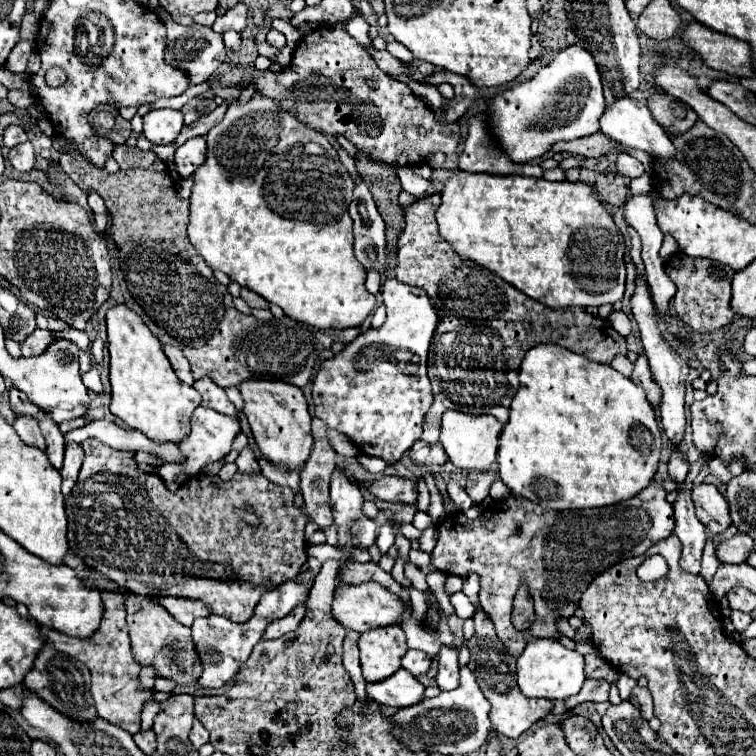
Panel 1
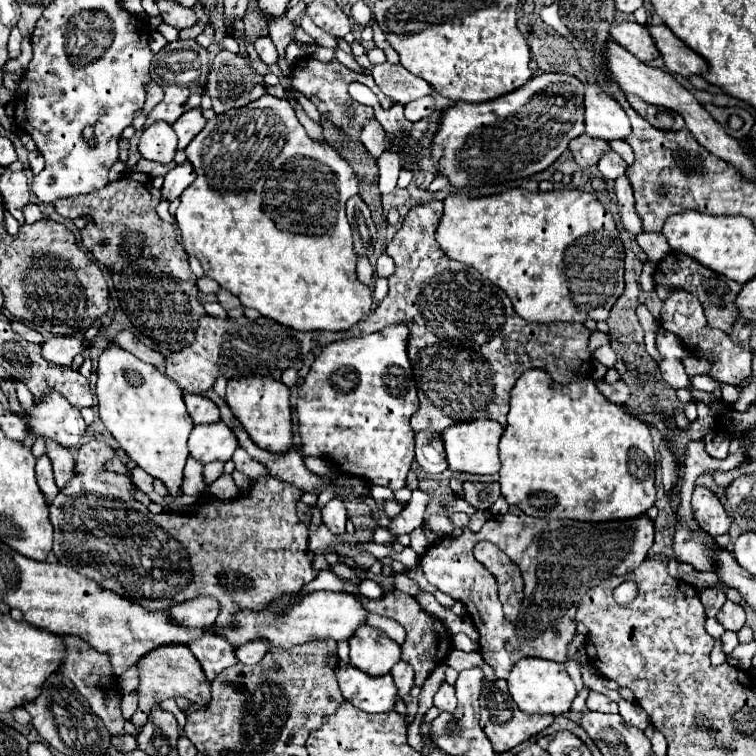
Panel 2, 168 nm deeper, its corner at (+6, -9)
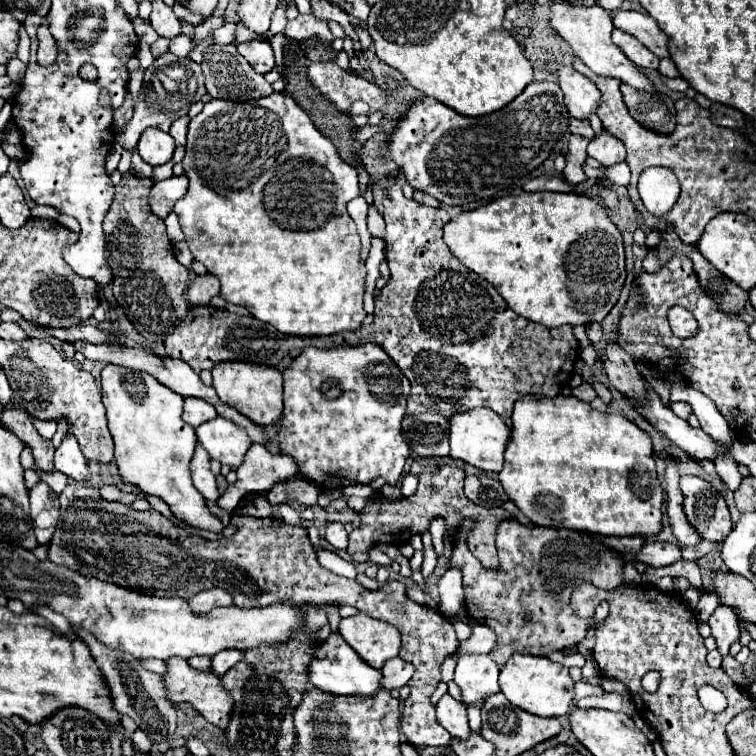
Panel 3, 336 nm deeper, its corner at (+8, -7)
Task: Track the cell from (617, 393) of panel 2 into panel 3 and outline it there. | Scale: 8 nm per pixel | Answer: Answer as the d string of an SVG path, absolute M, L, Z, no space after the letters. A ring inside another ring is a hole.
M583 383L583 385L575 387L575 389L571 391L571 395L573 395L573 397L577 397L577 399L581 399L581 401L591 401L591 399L595 399L595 397L597 397L597 395L595 395L595 391L593 391L593 387L591 387L589 383Z

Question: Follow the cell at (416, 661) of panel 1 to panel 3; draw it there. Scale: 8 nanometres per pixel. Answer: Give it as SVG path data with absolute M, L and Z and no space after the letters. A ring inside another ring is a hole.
M395 657L395 659L389 659L383 667L381 667L381 687L391 691L391 689L401 689L403 685L409 683L409 679L413 677L413 671L415 667L407 661L403 661L401 657Z

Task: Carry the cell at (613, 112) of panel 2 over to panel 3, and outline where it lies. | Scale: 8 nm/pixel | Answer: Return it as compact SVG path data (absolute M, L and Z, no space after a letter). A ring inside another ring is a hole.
M573 67L557 69L557 85L563 91L563 103L567 113L575 119L587 119L599 103L599 89Z

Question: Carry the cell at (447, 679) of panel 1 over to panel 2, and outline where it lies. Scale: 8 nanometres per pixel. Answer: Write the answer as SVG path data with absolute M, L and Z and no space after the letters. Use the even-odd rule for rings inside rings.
M447 681L441 683L439 691L435 693L435 707L439 707L441 711L453 711L457 705L457 699L455 699L455 687L449 685Z

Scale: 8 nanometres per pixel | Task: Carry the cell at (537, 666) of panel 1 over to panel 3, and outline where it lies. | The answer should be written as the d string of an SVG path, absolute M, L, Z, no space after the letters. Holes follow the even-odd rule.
M513 653L499 671L499 689L509 699L509 703L539 717L567 715L573 705L573 685L575 683L569 677L567 667L527 653Z

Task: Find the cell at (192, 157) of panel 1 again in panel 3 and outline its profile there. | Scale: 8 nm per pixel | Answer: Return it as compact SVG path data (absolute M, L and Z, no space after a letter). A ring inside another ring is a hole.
M169 177L165 181L157 181L149 193L149 207L159 217L165 219L171 211L177 199L181 199L187 193L187 177Z

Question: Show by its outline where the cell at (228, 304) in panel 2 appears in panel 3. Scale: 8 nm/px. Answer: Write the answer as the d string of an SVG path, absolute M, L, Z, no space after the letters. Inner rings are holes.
M211 273L193 277L187 287L187 299L191 305L207 305L215 295L219 295L219 279Z

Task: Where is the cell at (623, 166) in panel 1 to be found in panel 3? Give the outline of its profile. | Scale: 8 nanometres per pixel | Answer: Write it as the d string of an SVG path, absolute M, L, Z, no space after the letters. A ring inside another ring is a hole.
M605 129L601 133L597 133L587 147L587 155L597 159L599 163L603 163L605 167L611 167L615 163L625 161L625 147L619 139L615 139L613 135L609 135Z

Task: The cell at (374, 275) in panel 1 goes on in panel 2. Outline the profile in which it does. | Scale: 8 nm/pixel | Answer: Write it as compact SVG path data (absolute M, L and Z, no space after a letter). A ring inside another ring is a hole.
M359 257L359 261L357 261L357 277L365 285L373 283L373 267L371 267L367 257Z

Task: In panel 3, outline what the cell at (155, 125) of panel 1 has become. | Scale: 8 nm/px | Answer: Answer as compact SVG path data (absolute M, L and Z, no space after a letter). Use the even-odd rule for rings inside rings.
M147 129L137 145L137 153L141 155L141 159L149 165L163 165L171 159L175 151L175 143L173 137L169 133L163 133L161 129Z

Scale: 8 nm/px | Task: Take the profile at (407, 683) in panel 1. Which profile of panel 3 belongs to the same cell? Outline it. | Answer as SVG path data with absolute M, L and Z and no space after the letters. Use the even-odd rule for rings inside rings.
M331 633L325 641L315 645L313 659L307 667L307 675L315 687L329 691L333 695L373 695L375 691L381 689L379 687L381 671L363 663L363 659L355 655L355 651L343 641L339 633Z

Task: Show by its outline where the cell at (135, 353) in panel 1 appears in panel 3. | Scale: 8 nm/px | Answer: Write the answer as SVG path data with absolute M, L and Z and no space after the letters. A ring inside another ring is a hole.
M107 365L101 371L101 393L107 409L107 427L115 443L115 463L123 483L145 495L163 499L171 513L191 527L221 533L223 523L207 507L205 497L191 481L189 463L197 445L195 429L181 419L183 397L161 385L149 373Z

